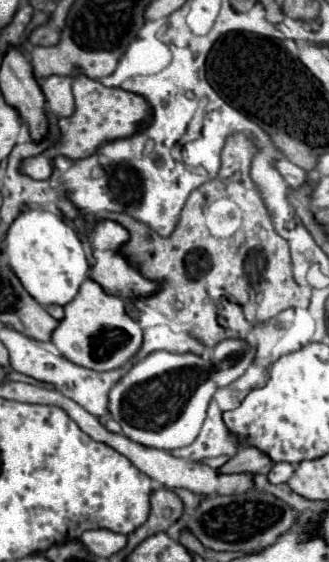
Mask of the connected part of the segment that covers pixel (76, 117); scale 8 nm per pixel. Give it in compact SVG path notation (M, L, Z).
M75 75L71 81L73 81L73 95L75 95L75 111L73 115L59 119L59 131L61 131L59 141L49 149L45 149L43 153L21 161L19 171L29 175L31 179L39 179L39 181L49 179L53 173L53 159L59 155L69 161L89 157L97 151L97 147L105 143L135 135L139 125L149 123L153 119L153 109L143 95L125 91L121 87L105 87L103 83L89 79L87 75Z

